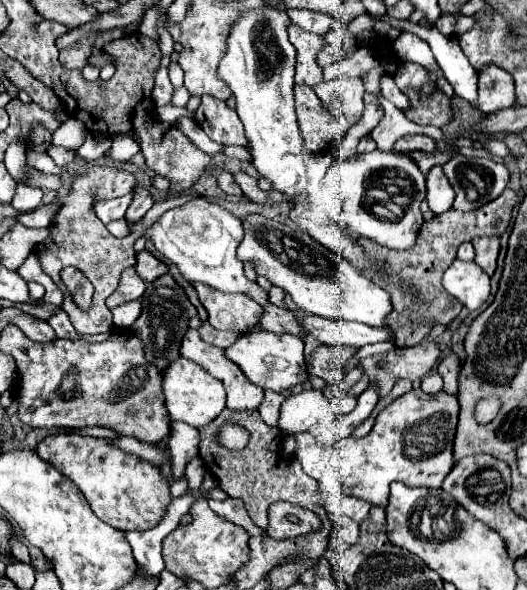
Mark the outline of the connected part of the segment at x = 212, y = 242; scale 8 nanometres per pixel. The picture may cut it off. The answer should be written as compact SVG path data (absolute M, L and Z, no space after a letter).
M197 197L181 207L165 211L141 237L151 241L169 263L175 263L187 281L199 281L223 293L249 293L259 305L269 303L265 291L257 283L249 283L243 275L243 263L235 257L235 249L243 239L241 221L221 205Z

